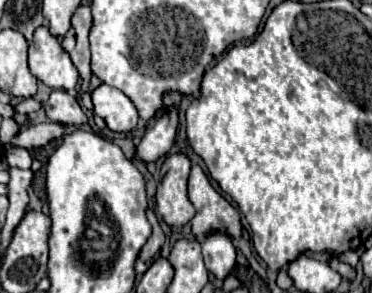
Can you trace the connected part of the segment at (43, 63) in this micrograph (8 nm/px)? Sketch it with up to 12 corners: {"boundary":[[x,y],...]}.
{"boundary":[[46,24],[28,50],[30,72],[50,88],[78,84],[70,56]]}

